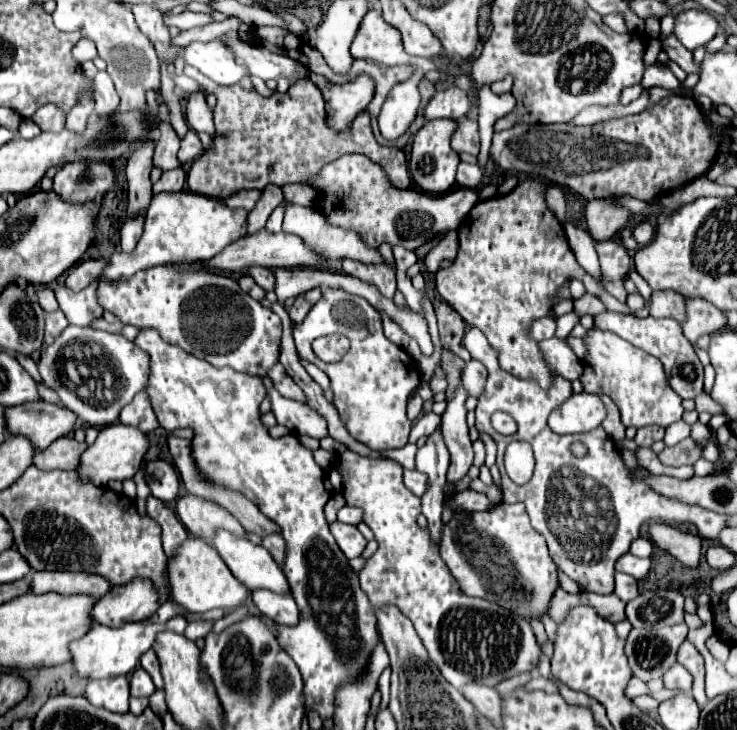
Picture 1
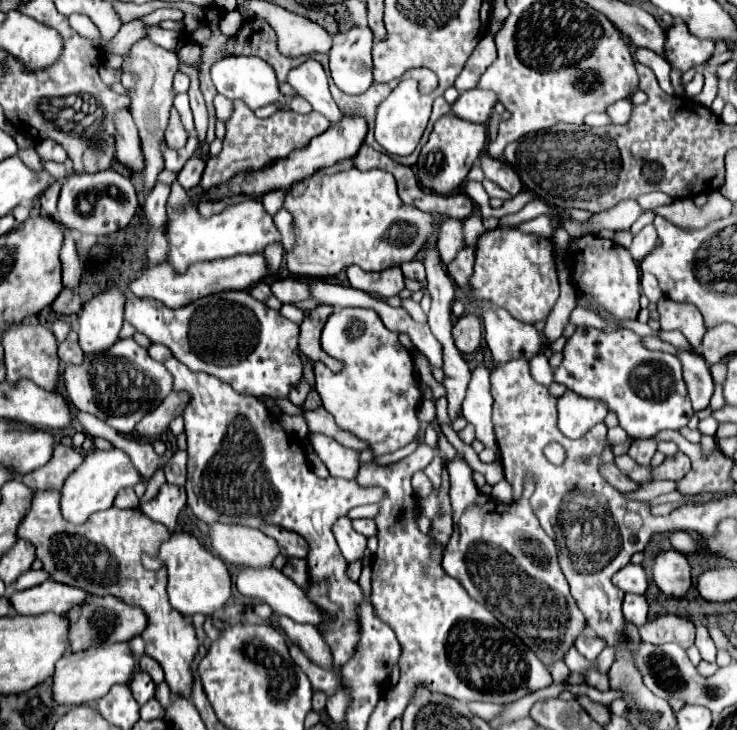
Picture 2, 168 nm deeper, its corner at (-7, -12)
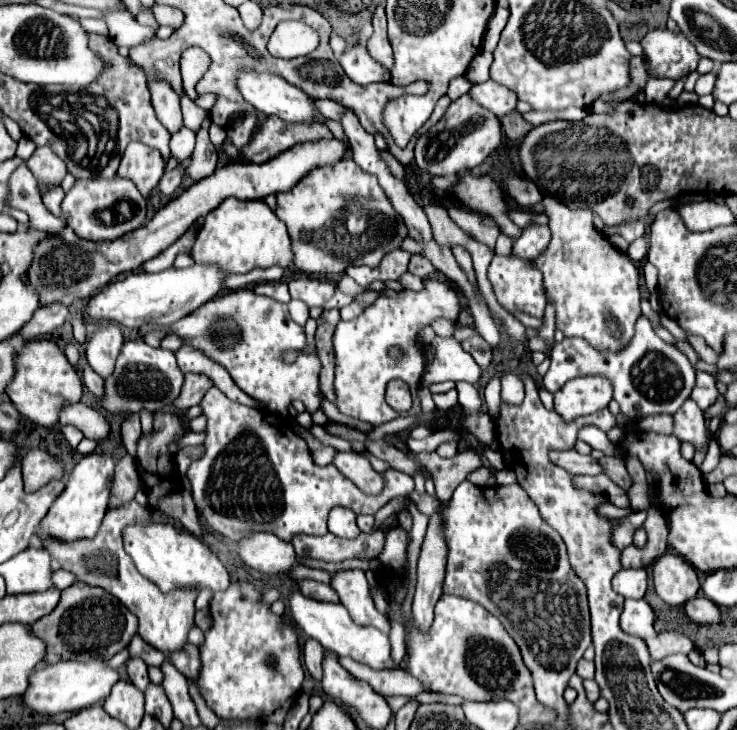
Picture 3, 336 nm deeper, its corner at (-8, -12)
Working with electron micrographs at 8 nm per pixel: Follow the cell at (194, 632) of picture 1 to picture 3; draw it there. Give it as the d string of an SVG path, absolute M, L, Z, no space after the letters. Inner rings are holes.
M202 608L202 610L196 612L196 626L198 626L202 632L210 630L210 626L212 626L212 616L210 616L210 610L208 610L208 608Z

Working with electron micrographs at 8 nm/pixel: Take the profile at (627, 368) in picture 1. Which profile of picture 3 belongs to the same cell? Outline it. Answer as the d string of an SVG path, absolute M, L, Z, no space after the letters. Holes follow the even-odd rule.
M646 316L638 318L634 338L616 352L600 352L586 340L564 338L562 342L554 344L550 360L550 370L544 376L546 390L556 392L566 384L566 380L580 376L604 376L610 380L614 388L614 400L620 404L620 410L628 420L678 412L680 404L688 400L696 382L696 370L692 368L690 360L672 344L660 340Z

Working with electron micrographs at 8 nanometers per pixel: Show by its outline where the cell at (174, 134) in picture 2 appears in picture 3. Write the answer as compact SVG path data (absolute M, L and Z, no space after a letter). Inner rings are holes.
M148 80L148 88L152 94L152 106L156 110L158 120L164 124L164 128L174 134L180 130L182 124L182 112L180 112L180 98L172 90L170 84L162 80Z

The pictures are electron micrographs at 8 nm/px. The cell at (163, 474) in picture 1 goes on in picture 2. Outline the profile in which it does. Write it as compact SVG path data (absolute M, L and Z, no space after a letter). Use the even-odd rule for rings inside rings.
M177 450L173 458L163 466L163 472L169 484L177 484L177 486L185 484L185 462L187 462L187 452Z

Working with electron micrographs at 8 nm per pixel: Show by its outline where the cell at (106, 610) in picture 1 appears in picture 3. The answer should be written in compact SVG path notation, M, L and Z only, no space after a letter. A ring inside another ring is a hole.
M76 582L70 588L62 590L62 600L52 610L52 614L34 622L30 630L36 636L42 636L42 640L46 640L48 662L58 662L68 658L70 660L88 660L88 658L108 660L130 644L132 636L138 630L138 620L120 600L116 600L106 590Z

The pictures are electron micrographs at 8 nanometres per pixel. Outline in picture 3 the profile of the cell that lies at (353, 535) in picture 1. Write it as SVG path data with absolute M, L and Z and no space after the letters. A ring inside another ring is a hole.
M334 508L328 518L328 530L338 538L354 540L360 534L360 528L356 526L356 514L348 508Z

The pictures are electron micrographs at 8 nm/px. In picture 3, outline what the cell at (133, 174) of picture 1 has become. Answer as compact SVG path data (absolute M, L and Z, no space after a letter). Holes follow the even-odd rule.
M72 16L74 20L80 20L82 28L86 32L96 32L96 34L104 34L104 22L98 18L80 18L80 16Z

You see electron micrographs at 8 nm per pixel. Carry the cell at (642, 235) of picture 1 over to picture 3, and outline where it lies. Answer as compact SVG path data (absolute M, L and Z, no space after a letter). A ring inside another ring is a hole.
M646 236L634 240L634 242L628 246L628 256L630 256L634 262L642 262L642 260L646 258L646 252L648 252L648 238L646 238Z

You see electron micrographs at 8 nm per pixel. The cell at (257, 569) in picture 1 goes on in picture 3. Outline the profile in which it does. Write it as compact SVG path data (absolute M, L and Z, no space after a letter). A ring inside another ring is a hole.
M292 590L288 596L288 608L294 616L294 622L300 630L304 630L310 638L318 640L324 650L336 652L338 656L354 658L362 664L368 664L372 668L394 668L394 662L390 658L390 640L376 628L364 628L352 622L348 610L340 602L316 602L312 598L306 598L302 592Z

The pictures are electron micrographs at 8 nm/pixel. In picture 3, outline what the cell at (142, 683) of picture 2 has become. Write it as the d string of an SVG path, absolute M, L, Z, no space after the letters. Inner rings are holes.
M128 658L126 662L126 672L132 680L132 684L138 688L138 690L146 690L148 684L150 684L150 678L148 678L148 666L140 660L140 658Z

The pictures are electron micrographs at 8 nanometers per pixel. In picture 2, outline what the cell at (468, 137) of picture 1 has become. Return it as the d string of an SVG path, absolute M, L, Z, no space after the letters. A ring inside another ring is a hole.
M481 156L477 160L477 166L483 168L485 178L495 182L497 186L501 186L503 190L507 190L511 196L517 196L523 190L523 184L519 180L519 176L515 174L515 170L503 160L503 158L489 158L489 156Z

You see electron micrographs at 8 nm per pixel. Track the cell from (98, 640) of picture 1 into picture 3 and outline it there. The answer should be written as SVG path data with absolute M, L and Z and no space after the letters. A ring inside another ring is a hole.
M94 658L90 662L80 662L80 660L62 660L54 664L48 662L32 674L30 686L24 694L24 702L28 708L42 714L76 712L102 702L108 696L112 684L116 684L118 680L120 680L118 670L110 668L106 660Z

